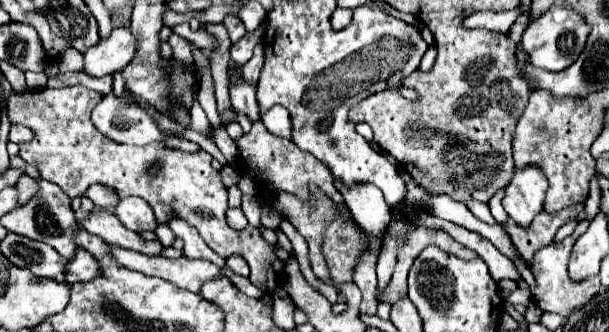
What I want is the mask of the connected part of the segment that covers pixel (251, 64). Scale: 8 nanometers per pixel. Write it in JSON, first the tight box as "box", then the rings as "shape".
{"box":[242,42,264,81],"shape":[[[263,42],[258,43],[254,50],[252,61],[248,61],[244,67],[242,67],[242,71],[244,71],[244,75],[246,75],[246,79],[250,79],[250,81],[258,81],[258,75],[260,75],[260,69],[262,69],[264,63],[264,44]]]}

